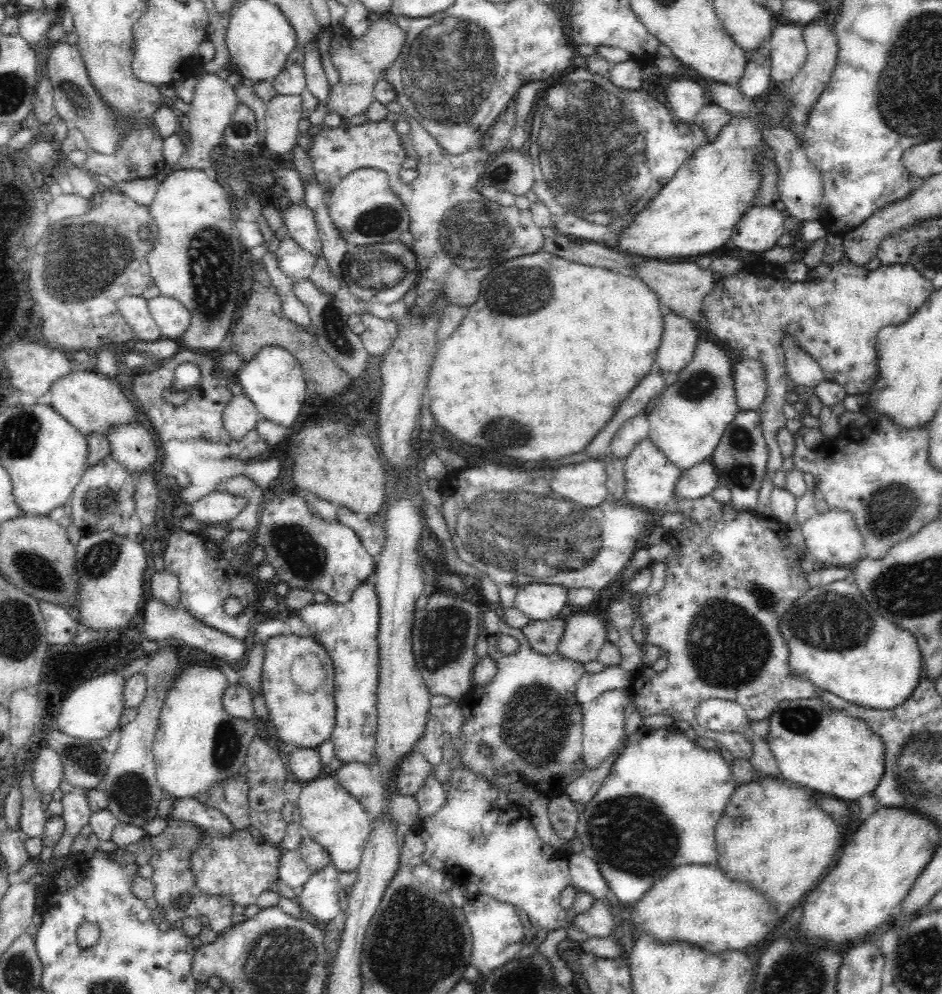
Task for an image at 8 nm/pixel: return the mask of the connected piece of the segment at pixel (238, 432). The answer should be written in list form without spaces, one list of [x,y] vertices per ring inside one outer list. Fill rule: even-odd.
[[[234,395],[223,410],[223,425],[232,438],[240,441],[244,434],[256,428],[258,413],[248,395]]]

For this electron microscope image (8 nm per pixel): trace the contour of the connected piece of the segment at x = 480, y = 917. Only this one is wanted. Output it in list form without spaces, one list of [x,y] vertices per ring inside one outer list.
[[[478,892],[469,897],[462,906],[466,921],[472,931],[472,966],[482,974],[488,974],[516,958],[524,944],[524,927],[516,914],[516,907],[507,902],[500,902],[487,894]]]

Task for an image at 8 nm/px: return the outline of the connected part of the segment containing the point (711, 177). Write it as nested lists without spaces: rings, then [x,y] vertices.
[[[733,117],[730,123],[722,126],[716,141],[708,142],[696,150],[659,193],[648,201],[648,206],[632,220],[632,224],[625,226],[617,239],[608,244],[641,258],[657,258],[664,261],[682,258],[696,260],[724,246],[728,240],[730,241],[736,224],[751,207],[759,189],[759,166],[755,164],[755,160],[766,144],[762,131],[759,130],[761,122],[764,121]]]

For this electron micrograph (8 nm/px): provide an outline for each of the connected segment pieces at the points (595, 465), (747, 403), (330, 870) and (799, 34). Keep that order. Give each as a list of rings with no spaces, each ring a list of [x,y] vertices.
[[[590,458],[562,465],[556,470],[551,487],[556,494],[569,501],[588,508],[598,506],[608,499],[605,464],[598,458]]]
[[[741,359],[732,364],[734,391],[739,410],[758,410],[766,398],[766,367],[758,359]]]
[[[332,863],[326,864],[322,870],[312,873],[297,891],[298,904],[306,912],[316,916],[316,922],[320,925],[341,914],[343,905],[340,905],[342,903],[338,893],[338,875],[339,870]]]
[[[778,23],[767,40],[770,46],[771,80],[773,84],[787,85],[798,74],[807,59],[803,37],[804,25]]]

